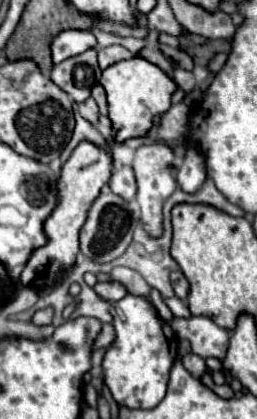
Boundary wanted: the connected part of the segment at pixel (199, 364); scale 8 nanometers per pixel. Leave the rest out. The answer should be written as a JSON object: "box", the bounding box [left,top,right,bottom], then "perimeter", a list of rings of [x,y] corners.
{"box":[181,353,207,377],"perimeter":[[[187,353],[187,355],[183,355],[181,361],[183,361],[183,367],[185,367],[191,375],[195,375],[195,377],[201,377],[201,375],[205,373],[205,369],[207,369],[205,359],[201,359],[201,357],[195,355],[195,353]]]}

